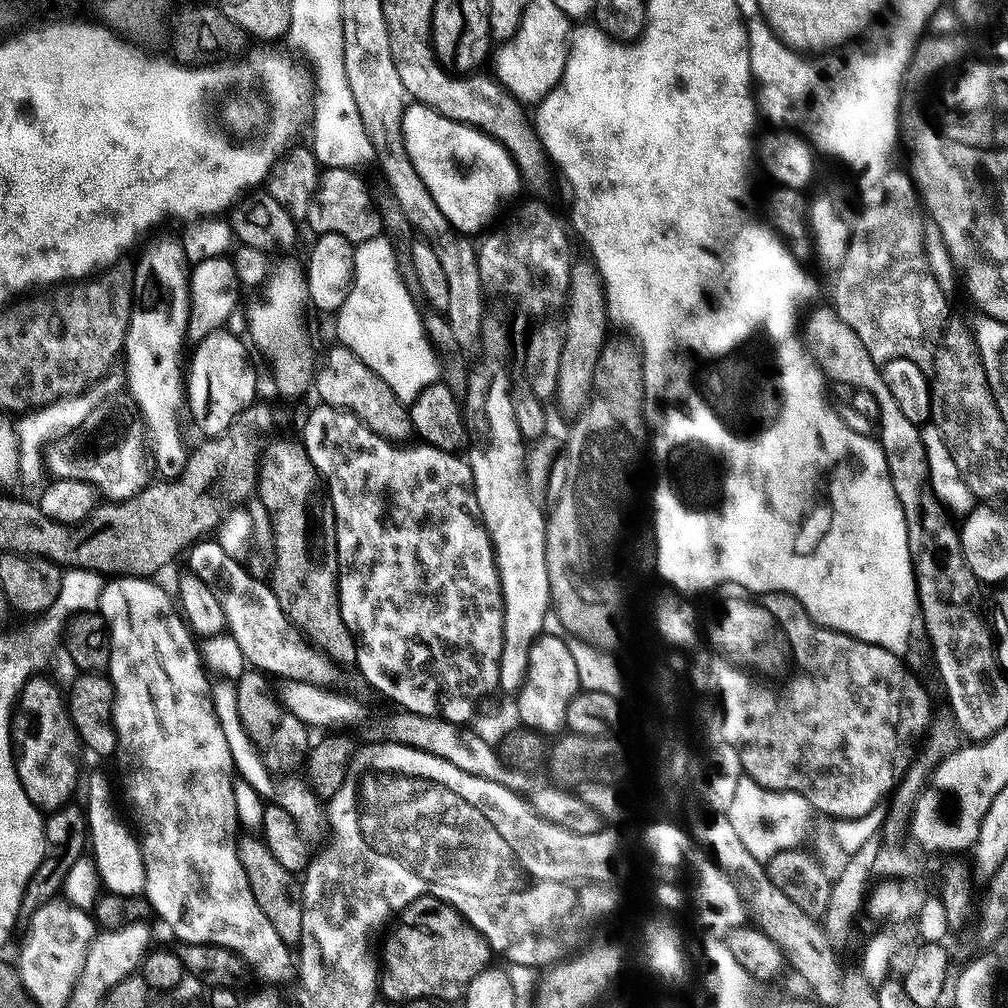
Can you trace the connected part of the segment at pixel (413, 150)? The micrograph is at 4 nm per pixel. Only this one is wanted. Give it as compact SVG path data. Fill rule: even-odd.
M419 102L409 105L403 109L403 142L418 176L452 228L461 234L479 233L500 204L519 190L522 177L515 161L499 141L479 129L448 119Z

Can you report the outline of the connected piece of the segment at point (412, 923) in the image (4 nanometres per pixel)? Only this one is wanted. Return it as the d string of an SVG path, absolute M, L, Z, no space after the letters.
M419 896L400 910L395 917L393 933L387 934L384 945L379 950L378 958L386 958L386 972L398 974L398 990L452 990L458 984L468 985L472 979L485 969L490 949L484 936L474 930L471 919L465 913L436 896Z

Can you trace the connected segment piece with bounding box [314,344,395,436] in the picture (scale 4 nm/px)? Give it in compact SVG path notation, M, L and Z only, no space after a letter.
M334 344L333 346L327 352L322 364L320 366L319 364L317 365L314 374L314 392L316 388L316 392L320 396L318 397L319 401L349 410L359 417L374 433L385 436L388 432L388 400L395 397L391 388L371 368L364 365L351 350L339 344Z

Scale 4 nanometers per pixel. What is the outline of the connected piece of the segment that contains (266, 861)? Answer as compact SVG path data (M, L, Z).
M244 835L248 836L239 837L235 843L238 862L242 862L242 870L246 870L246 882L250 882L250 890L254 890L254 898L262 914L266 914L266 918L270 918L270 926L278 930L278 938L282 938L289 946L295 946L303 937L304 898L301 881L292 873L295 871L289 865L278 862L278 858L270 854L268 845L259 835Z

